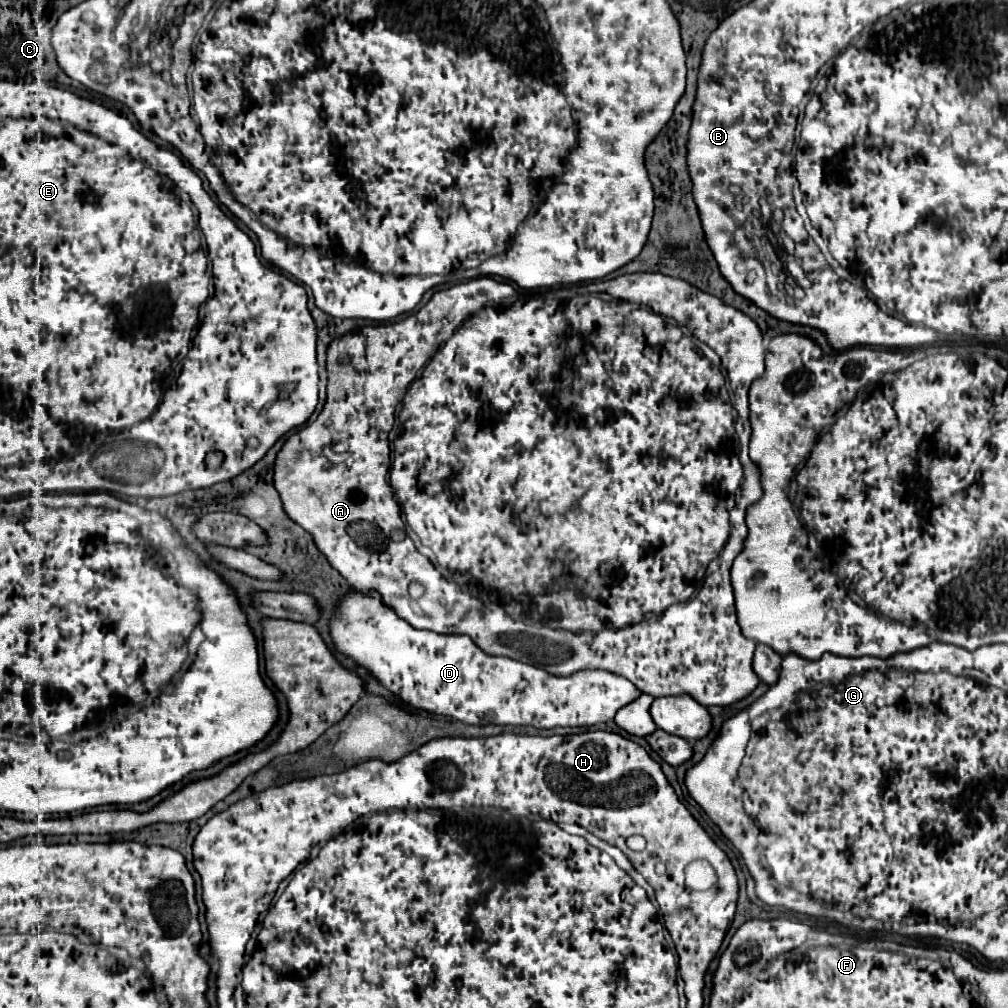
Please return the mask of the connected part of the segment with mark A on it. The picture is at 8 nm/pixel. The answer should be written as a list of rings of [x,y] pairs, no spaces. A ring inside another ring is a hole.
[[[636,272],[636,274],[618,276],[618,278],[612,278],[612,280],[592,282],[592,284],[590,284],[590,290],[592,290],[592,292],[606,292],[606,294],[618,298],[618,300],[602,300],[602,298],[596,298],[594,294],[586,294],[586,296],[578,296],[578,294],[576,294],[576,296],[572,296],[570,300],[558,300],[558,298],[548,298],[548,296],[536,296],[536,298],[528,298],[528,300],[516,300],[516,302],[510,304],[510,308],[508,308],[508,304],[498,304],[498,306],[484,308],[486,302],[498,302],[502,298],[515,294],[515,290],[512,288],[512,284],[496,282],[494,278],[481,276],[474,278],[474,280],[468,280],[468,282],[458,283],[452,286],[452,288],[442,290],[442,292],[436,292],[424,308],[420,308],[418,312],[410,314],[410,316],[404,318],[404,320],[396,320],[396,322],[388,322],[388,324],[378,324],[378,326],[364,326],[364,328],[360,328],[360,330],[354,330],[352,334],[346,334],[346,336],[342,336],[342,338],[332,340],[332,344],[328,346],[328,356],[326,356],[326,372],[328,372],[328,398],[326,398],[326,404],[324,404],[322,412],[318,414],[318,418],[316,418],[314,422],[306,424],[302,430],[298,430],[296,434],[288,436],[288,440],[284,442],[284,446],[282,446],[282,450],[278,452],[276,462],[274,462],[274,486],[276,486],[278,494],[280,494],[284,512],[290,516],[290,520],[294,520],[298,526],[302,526],[306,532],[312,534],[312,538],[314,538],[314,542],[316,542],[316,548],[326,556],[326,560],[330,562],[330,566],[332,566],[334,570],[338,570],[338,572],[346,578],[346,582],[348,582],[352,588],[366,588],[366,592],[368,592],[368,590],[380,592],[382,600],[386,600],[386,604],[390,604],[392,608],[396,608],[398,616],[402,616],[402,618],[404,618],[408,624],[412,624],[414,628],[428,628],[428,630],[434,630],[434,632],[456,632],[456,634],[466,634],[466,636],[470,636],[470,638],[474,640],[474,644],[476,644],[478,648],[482,648],[486,654],[508,656],[508,658],[514,658],[514,660],[520,660],[520,662],[528,662],[528,664],[534,664],[534,666],[540,666],[540,668],[548,668],[548,672],[554,674],[554,676],[570,676],[570,674],[574,674],[574,672],[578,672],[578,670],[602,668],[602,670],[608,670],[608,672],[614,672],[614,674],[620,674],[620,676],[628,678],[640,692],[650,694],[650,696],[654,696],[654,698],[658,698],[658,696],[680,696],[680,694],[688,694],[688,696],[692,696],[692,698],[694,698],[698,704],[702,704],[702,706],[728,706],[728,704],[732,704],[732,702],[742,700],[744,696],[748,696],[748,694],[758,686],[758,682],[760,682],[758,676],[756,676],[756,672],[752,670],[752,656],[754,656],[754,646],[756,646],[756,642],[750,640],[750,638],[744,638],[742,632],[740,632],[740,626],[738,626],[738,622],[736,622],[734,596],[732,596],[734,592],[732,592],[732,586],[730,586],[730,564],[722,562],[722,552],[724,552],[726,542],[728,542],[728,536],[730,536],[730,510],[734,508],[734,496],[736,496],[736,490],[738,490],[740,480],[742,480],[742,476],[744,476],[742,466],[746,468],[746,476],[744,476],[744,482],[742,482],[742,496],[738,496],[738,502],[756,502],[756,498],[760,498],[760,480],[758,480],[758,468],[756,468],[756,464],[748,458],[748,440],[750,440],[748,408],[746,408],[746,420],[738,420],[738,436],[736,436],[734,420],[738,418],[738,412],[734,410],[734,406],[732,406],[732,402],[730,402],[730,396],[728,396],[728,392],[726,392],[724,376],[720,374],[720,368],[718,368],[716,364],[712,364],[712,362],[704,356],[704,352],[702,352],[698,340],[702,340],[704,344],[708,344],[708,346],[720,356],[722,366],[730,372],[730,382],[732,382],[734,396],[748,396],[750,384],[752,384],[756,378],[760,378],[760,376],[764,374],[762,332],[760,332],[760,328],[756,326],[756,322],[754,322],[752,318],[748,318],[748,316],[742,314],[740,310],[736,310],[736,308],[724,304],[720,298],[710,296],[710,294],[706,294],[706,292],[694,288],[692,284],[688,284],[688,282],[682,280],[682,278],[670,278],[670,276],[654,274],[654,272],[652,272],[652,274]],[[670,318],[674,318],[676,322],[680,322],[680,324],[686,326],[686,328],[678,326],[678,324],[676,324],[674,320],[670,320]],[[746,352],[750,352],[750,354],[760,354],[760,356],[758,356],[758,358],[756,358],[756,356],[754,356],[754,358],[752,358],[752,356],[748,358],[748,356],[744,356]],[[422,366],[424,366],[422,374],[414,380],[418,370],[420,370]],[[404,394],[406,394],[406,402],[404,402],[404,408],[402,408],[402,414],[404,414],[404,416],[400,414],[400,426],[397,427],[394,425],[393,429],[390,431],[392,424],[394,424],[394,410],[396,410],[396,404],[402,400]],[[388,432],[390,432],[389,437],[396,437],[396,440],[394,440],[394,453],[391,453],[391,458],[394,457],[392,470],[390,470],[390,442],[388,442]],[[326,442],[338,442],[338,446],[342,446],[344,450],[352,450],[352,456],[350,456],[344,464],[332,466],[332,464],[326,462],[326,458],[322,456],[322,446],[324,446]],[[388,470],[390,470],[390,474],[392,474],[392,488],[394,488],[394,494],[400,498],[400,508],[402,508],[402,512],[404,512],[404,518],[406,518],[408,526],[420,536],[420,542],[422,542],[424,546],[428,546],[428,548],[436,554],[438,564],[446,570],[446,574],[448,574],[448,578],[450,578],[452,582],[456,582],[456,584],[470,584],[470,582],[474,582],[476,596],[472,596],[470,592],[464,592],[460,586],[454,586],[452,582],[448,582],[448,580],[430,564],[430,560],[418,552],[418,548],[414,546],[414,542],[412,542],[408,536],[404,536],[404,540],[394,540],[394,538],[392,538],[394,532],[404,530],[404,522],[402,522],[402,518],[400,518],[402,512],[400,512],[400,508],[398,508],[398,502],[396,502],[396,498],[394,498],[394,494],[392,494],[392,488],[390,488],[390,484],[388,484]],[[410,582],[420,582],[422,594],[416,596],[416,594],[406,592],[406,588],[410,588]]]

